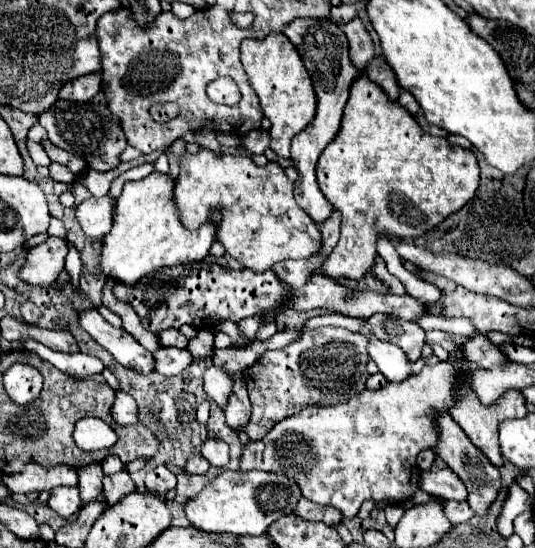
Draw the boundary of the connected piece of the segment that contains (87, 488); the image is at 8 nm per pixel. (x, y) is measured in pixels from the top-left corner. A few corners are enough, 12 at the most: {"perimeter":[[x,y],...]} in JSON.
{"perimeter":[[101,464],[79,468],[79,490],[85,502],[103,486]]}

